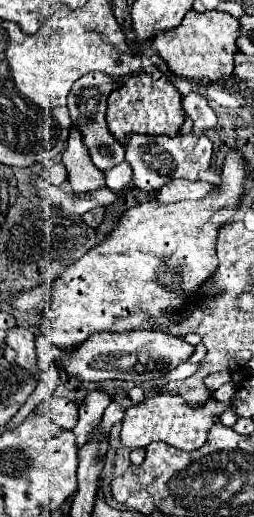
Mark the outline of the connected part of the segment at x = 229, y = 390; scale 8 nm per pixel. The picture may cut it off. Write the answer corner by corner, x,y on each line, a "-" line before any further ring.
225,383
225,385
221,385
215,393
213,393
213,397
215,399
219,399
219,401
223,401
223,403
231,403
231,395
237,391
237,385
235,383

